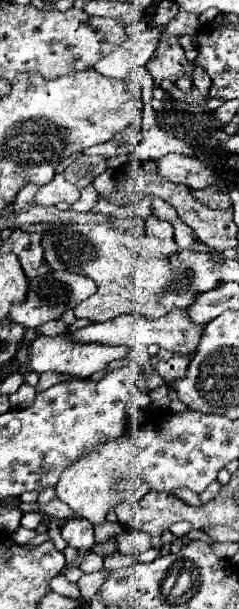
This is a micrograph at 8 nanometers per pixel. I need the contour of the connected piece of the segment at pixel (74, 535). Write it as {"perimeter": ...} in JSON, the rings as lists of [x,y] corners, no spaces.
{"perimeter":[[[85,518],[67,520],[65,526],[61,528],[61,536],[75,550],[91,550],[93,544],[95,544],[95,540],[93,540],[93,526]]]}

